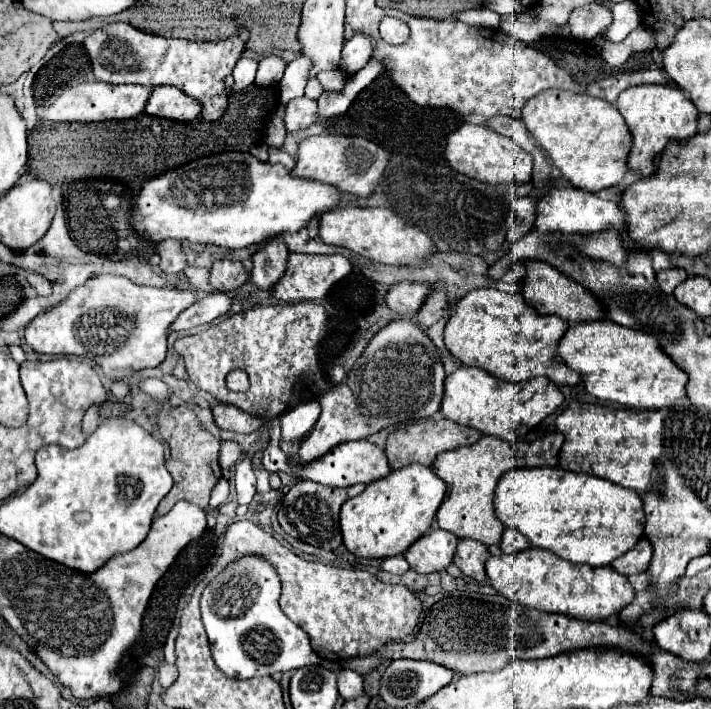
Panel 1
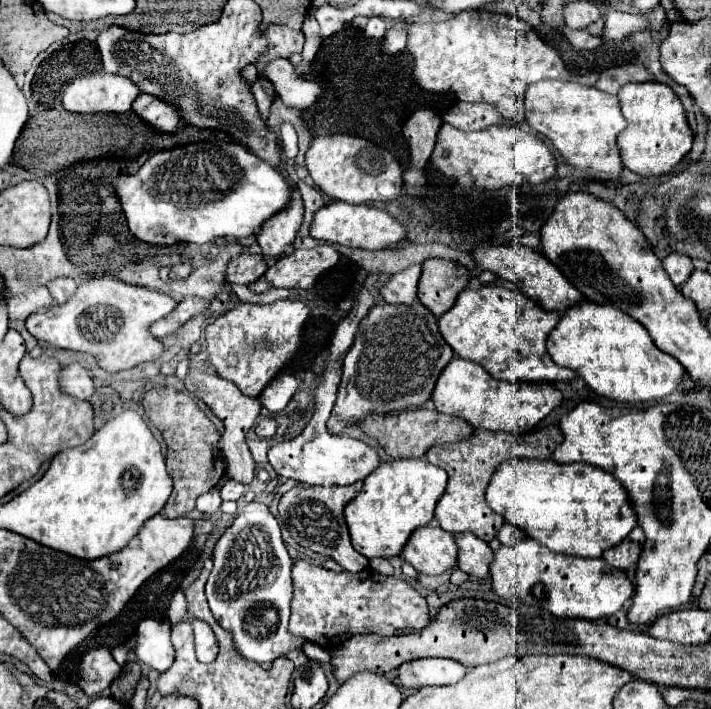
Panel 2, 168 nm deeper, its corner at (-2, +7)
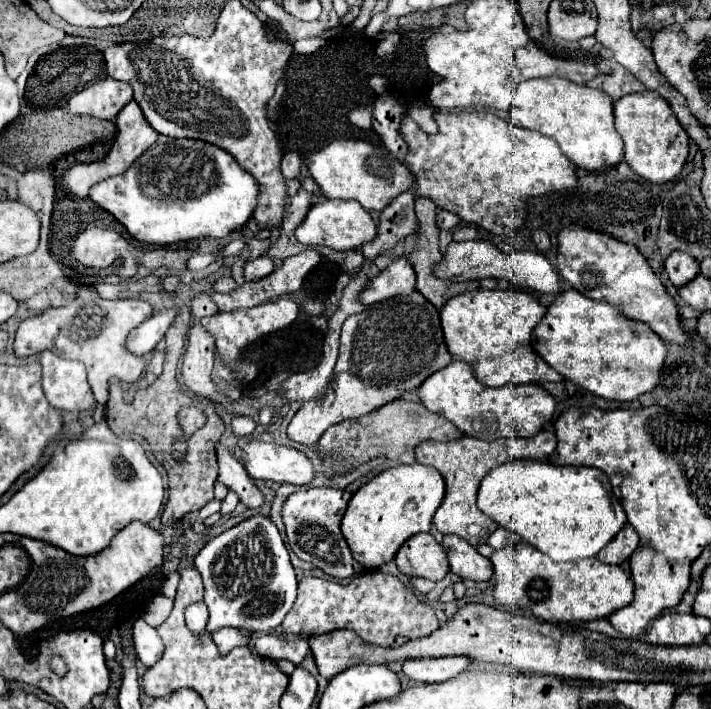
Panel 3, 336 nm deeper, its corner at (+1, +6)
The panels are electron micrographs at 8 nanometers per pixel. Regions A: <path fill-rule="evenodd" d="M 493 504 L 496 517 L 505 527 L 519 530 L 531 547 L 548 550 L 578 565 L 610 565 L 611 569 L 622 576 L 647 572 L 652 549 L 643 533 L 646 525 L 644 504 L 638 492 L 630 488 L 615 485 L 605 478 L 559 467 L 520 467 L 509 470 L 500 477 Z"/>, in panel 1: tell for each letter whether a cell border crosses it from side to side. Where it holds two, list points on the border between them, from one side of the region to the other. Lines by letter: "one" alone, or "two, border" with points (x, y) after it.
A: two, border (643, 537), (626, 551), (608, 564)

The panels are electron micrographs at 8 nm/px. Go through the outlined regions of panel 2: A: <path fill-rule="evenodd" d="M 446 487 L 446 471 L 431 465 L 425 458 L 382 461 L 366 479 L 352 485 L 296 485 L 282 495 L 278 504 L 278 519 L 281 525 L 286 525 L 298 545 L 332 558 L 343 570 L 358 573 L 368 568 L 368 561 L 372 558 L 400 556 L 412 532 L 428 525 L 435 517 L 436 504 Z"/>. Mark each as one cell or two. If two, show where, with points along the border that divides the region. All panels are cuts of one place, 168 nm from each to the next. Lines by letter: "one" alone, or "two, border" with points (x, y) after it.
A: two, border (363, 480), (360, 490), (343, 508), (342, 513), (351, 546), (369, 559)

